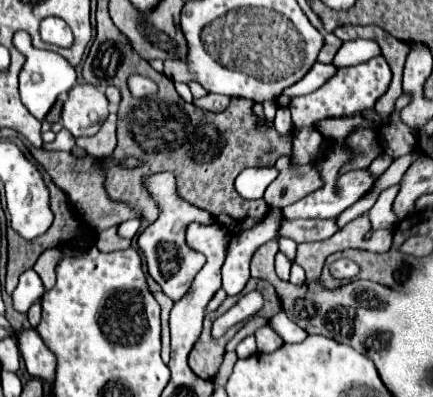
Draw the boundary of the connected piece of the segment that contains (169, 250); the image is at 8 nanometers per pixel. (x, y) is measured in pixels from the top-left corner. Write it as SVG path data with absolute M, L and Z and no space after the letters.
M160 173L160 175L152 175L146 179L148 191L152 193L154 201L160 207L160 217L146 227L140 237L138 237L138 245L146 257L148 263L148 273L152 275L152 279L162 287L162 291L172 299L178 301L192 285L192 279L196 277L196 273L200 271L200 267L204 265L204 257L200 253L196 253L194 249L190 249L184 241L184 233L186 227L190 223L202 223L202 225L212 225L214 219L208 211L198 209L190 203L184 203L178 195L176 195L176 183L172 179L172 175L168 173Z

